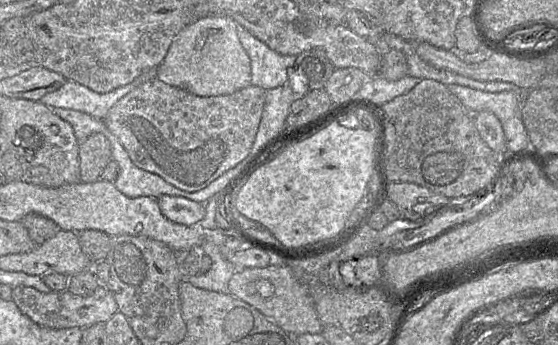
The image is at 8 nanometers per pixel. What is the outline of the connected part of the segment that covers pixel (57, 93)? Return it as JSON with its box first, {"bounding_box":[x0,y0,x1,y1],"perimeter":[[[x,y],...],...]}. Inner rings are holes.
{"bounding_box":[40,67,157,120],"perimeter":[[[157,67],[150,68],[131,83],[108,93],[97,93],[74,81],[66,81],[57,90],[45,94],[40,102],[48,107],[73,109],[104,120],[108,111],[126,94],[156,78]]]}

